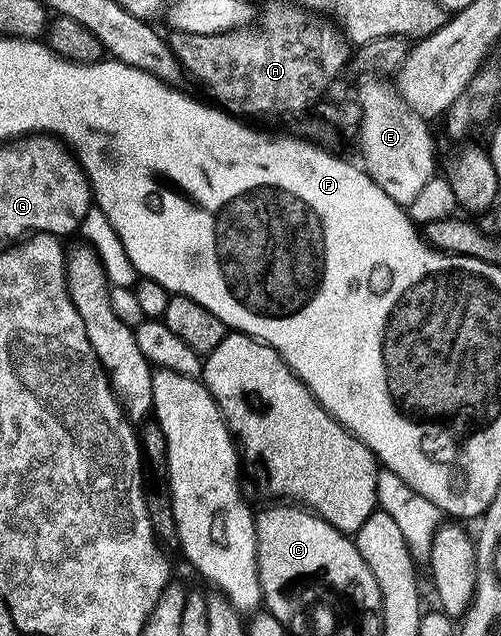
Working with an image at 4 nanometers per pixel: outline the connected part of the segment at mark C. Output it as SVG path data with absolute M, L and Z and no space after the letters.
M269 504L266 510L257 510L255 514L255 521L257 524L257 576L258 580L261 582L261 597L263 599L263 606L266 611L273 612L278 609L277 600L278 594L276 589L280 589L283 584L289 583L289 576L296 576L297 572L306 573L319 573L319 570L323 570L325 575L325 570L329 566L329 570L333 570L330 574L331 578L336 582L342 582L343 580L352 580L352 578L363 578L370 577L372 572L367 568L367 564L363 560L363 556L359 556L359 548L357 547L356 541L348 534L340 534L338 530L335 529L331 524L327 524L327 520L323 520L318 516L318 514L313 513L312 510L300 505L300 504Z

